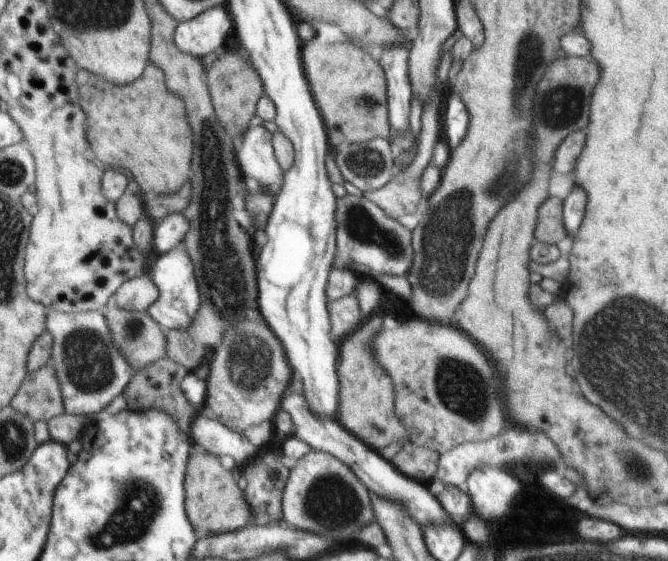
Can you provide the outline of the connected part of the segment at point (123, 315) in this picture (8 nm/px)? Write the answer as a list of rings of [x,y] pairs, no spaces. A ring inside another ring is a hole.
[[[108,306],[106,312],[112,336],[116,346],[120,346],[122,354],[131,362],[138,372],[140,368],[149,367],[155,362],[168,358],[168,338],[166,338],[166,330],[161,323],[157,321],[150,311],[131,311],[122,309],[120,306]]]

